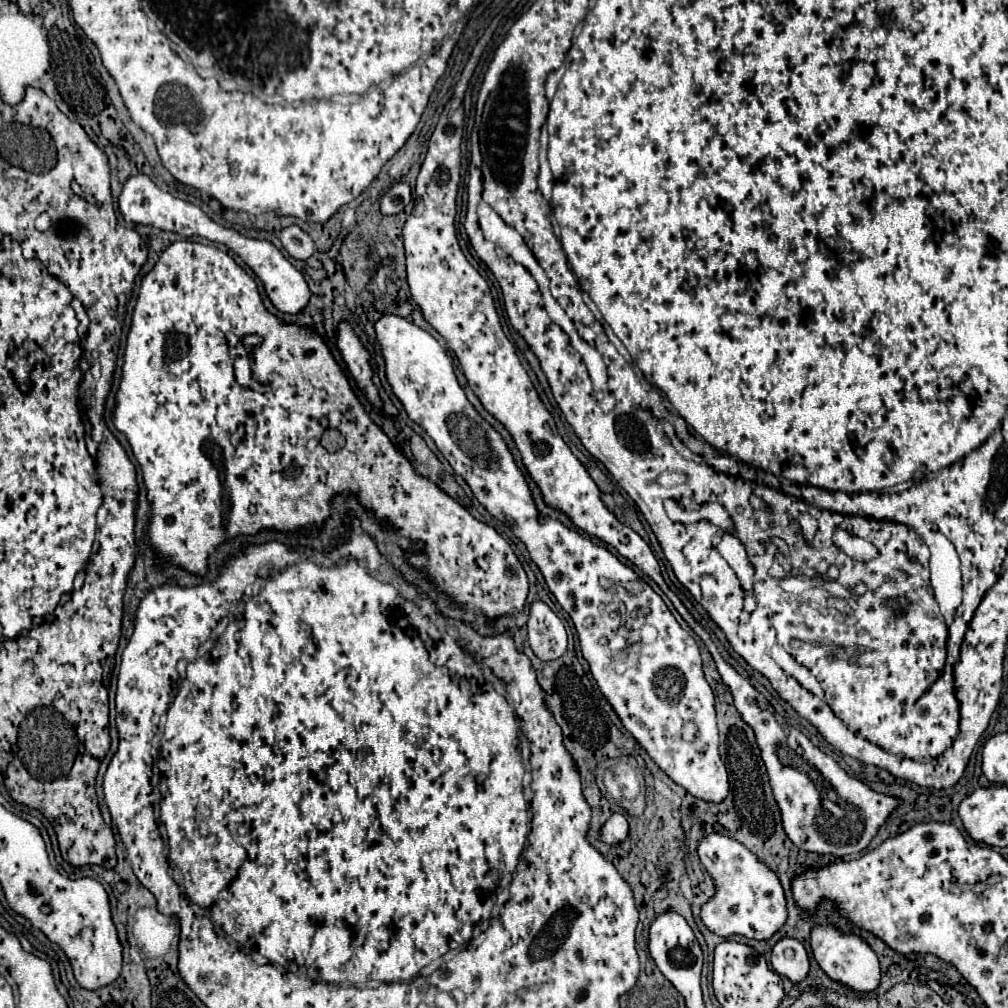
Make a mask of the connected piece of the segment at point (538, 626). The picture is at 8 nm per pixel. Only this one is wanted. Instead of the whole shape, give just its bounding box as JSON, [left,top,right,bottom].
[527,601,567,661]

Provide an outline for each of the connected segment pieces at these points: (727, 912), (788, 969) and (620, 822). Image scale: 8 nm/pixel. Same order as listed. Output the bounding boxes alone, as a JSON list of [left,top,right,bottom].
[[699,833,787,941],[771,937,809,983],[601,813,629,845]]

